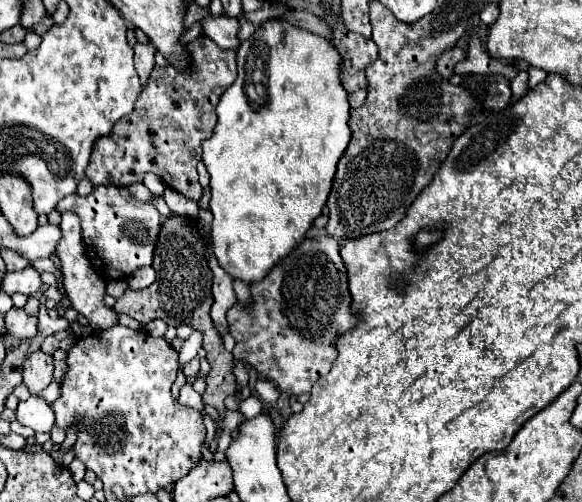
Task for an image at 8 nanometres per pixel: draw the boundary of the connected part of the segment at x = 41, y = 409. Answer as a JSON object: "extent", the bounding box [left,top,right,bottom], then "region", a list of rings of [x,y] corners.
{"extent":[17,396,55,432],"region":[[[31,396],[25,402],[19,402],[17,408],[17,420],[27,426],[33,428],[35,432],[51,432],[55,420],[53,420],[53,410],[49,408],[49,404],[39,398],[39,396]]]}

